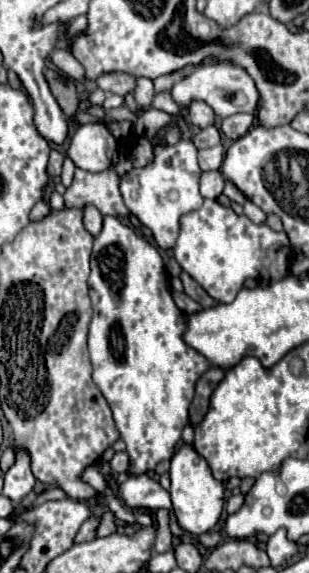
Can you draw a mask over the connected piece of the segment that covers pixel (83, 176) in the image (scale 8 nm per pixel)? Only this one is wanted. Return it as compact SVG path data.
M77 168L73 184L67 188L63 198L65 198L65 208L81 209L83 204L95 204L103 216L127 216L127 208L119 192L119 176L113 172L113 168L97 172L97 174Z

